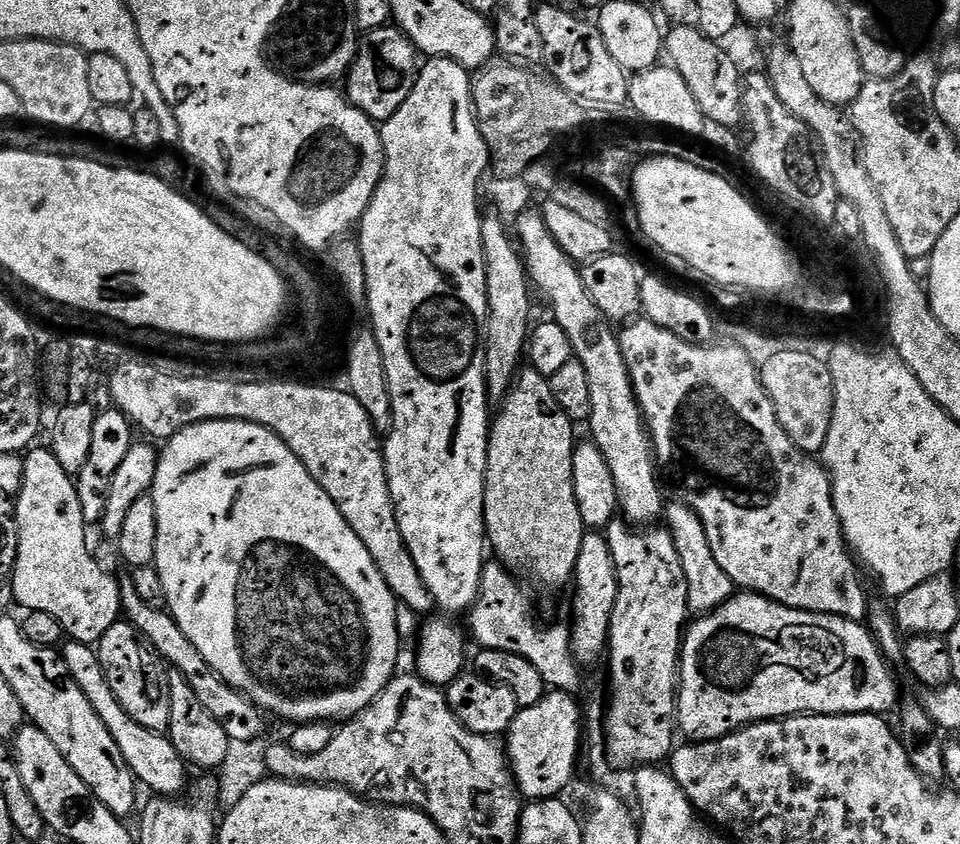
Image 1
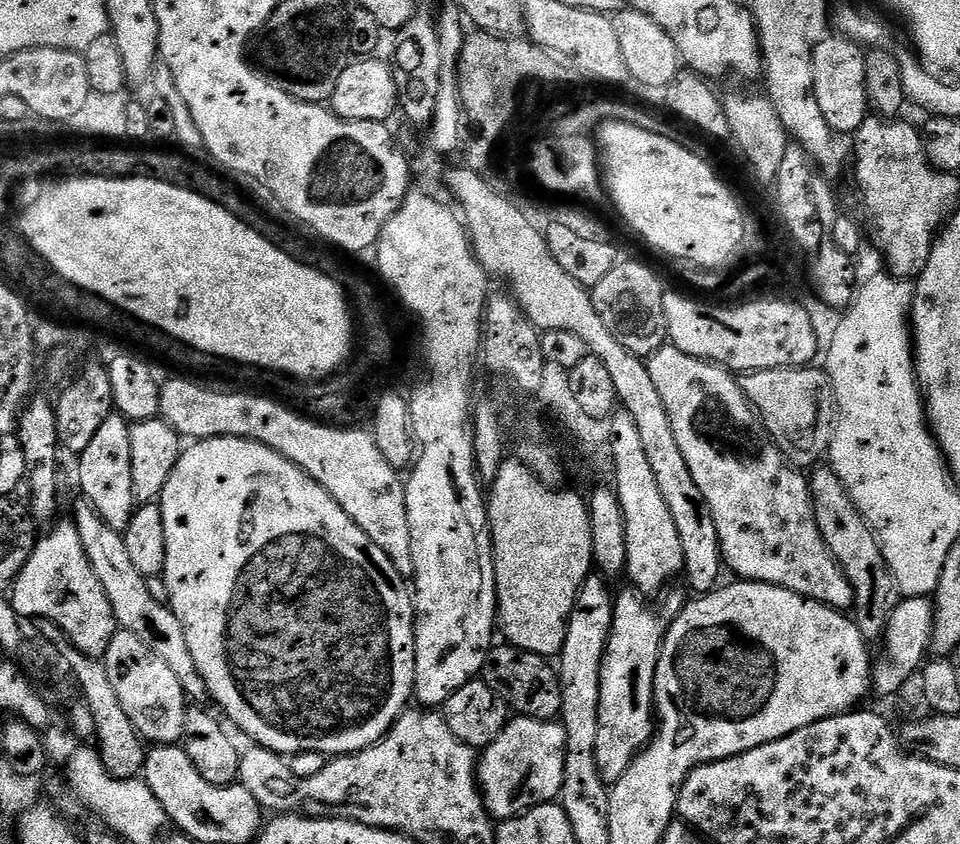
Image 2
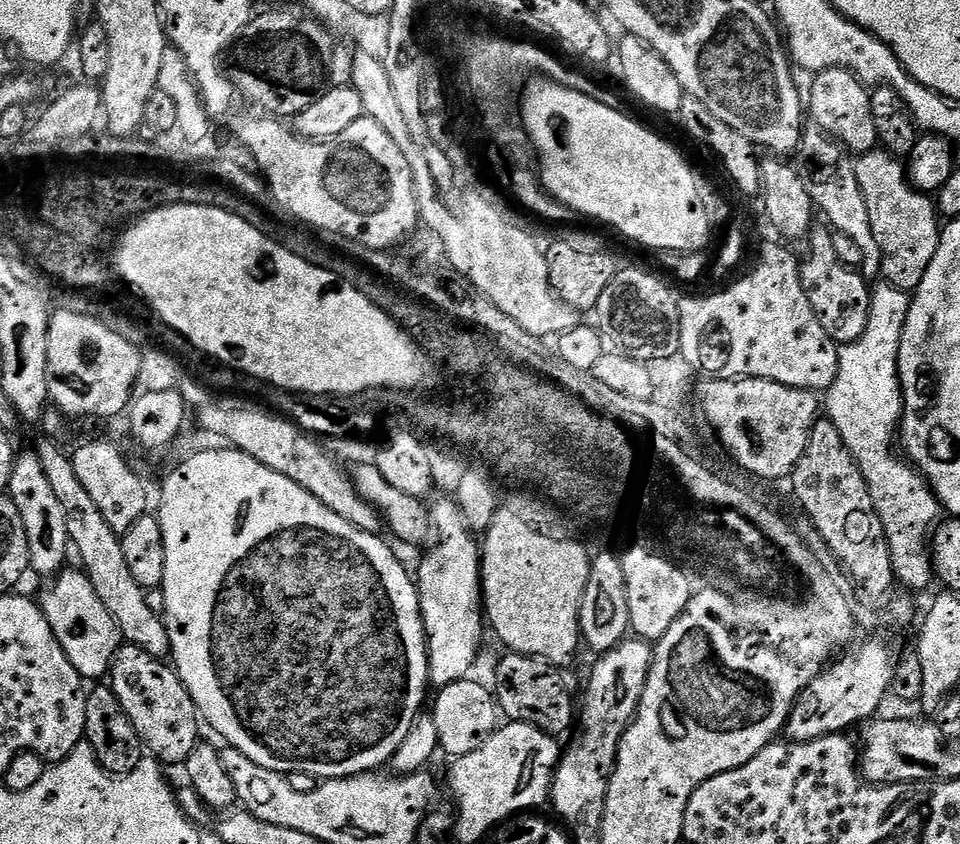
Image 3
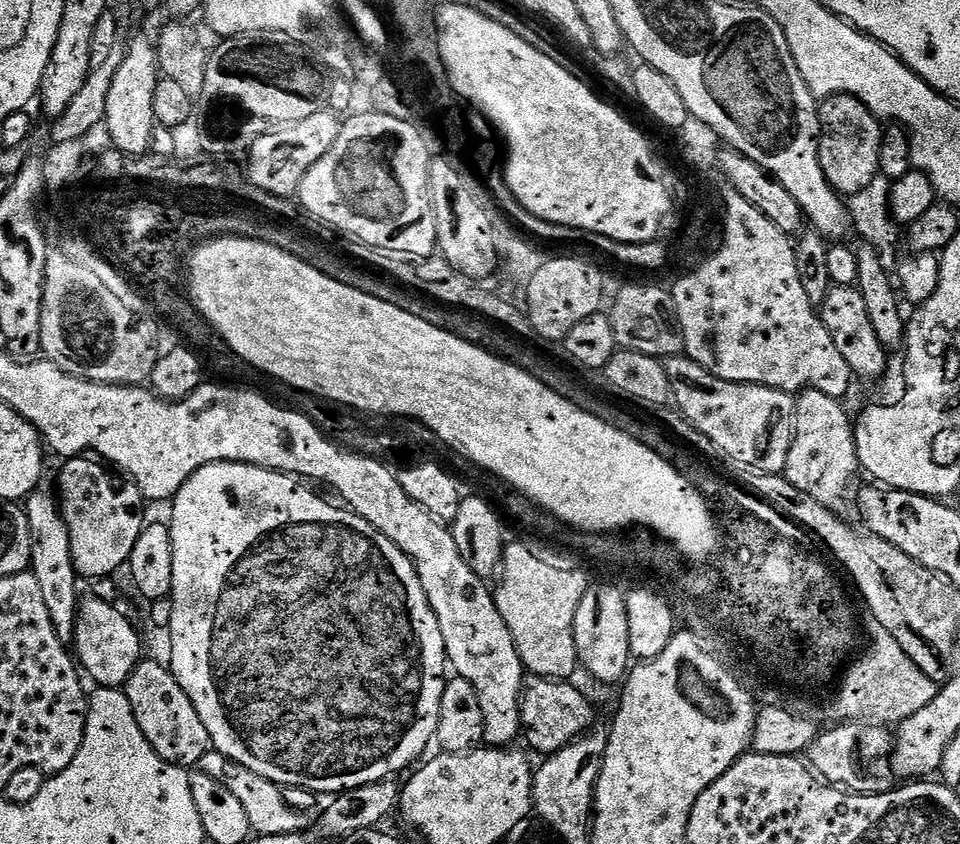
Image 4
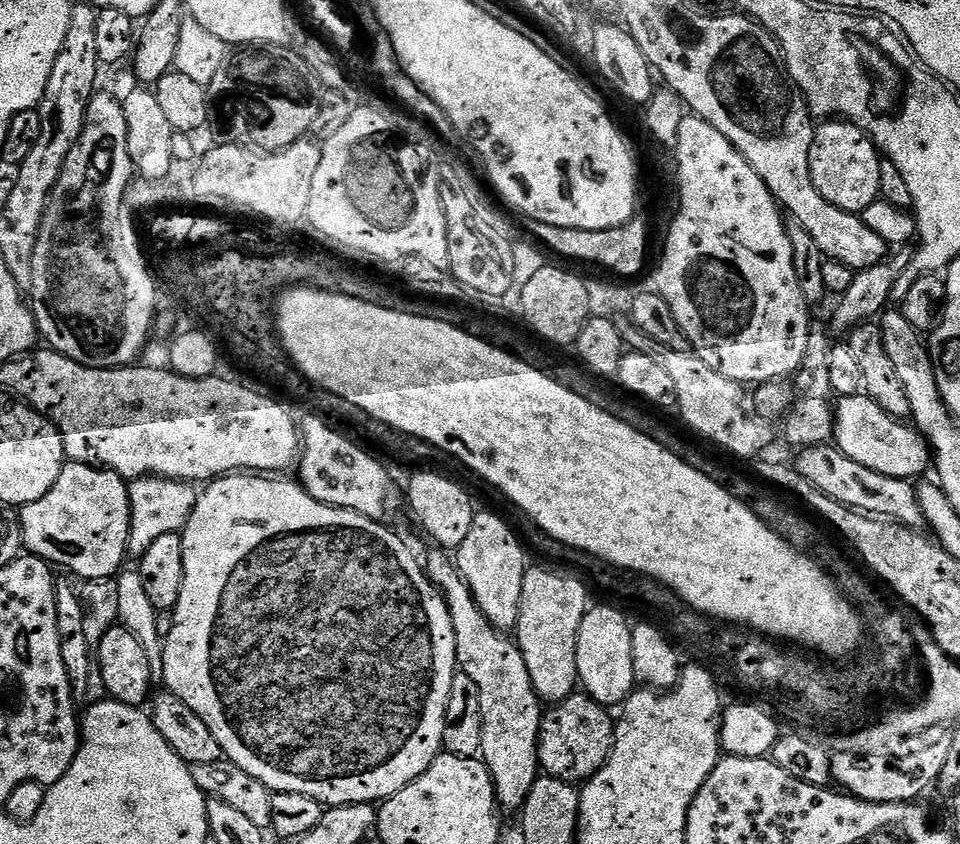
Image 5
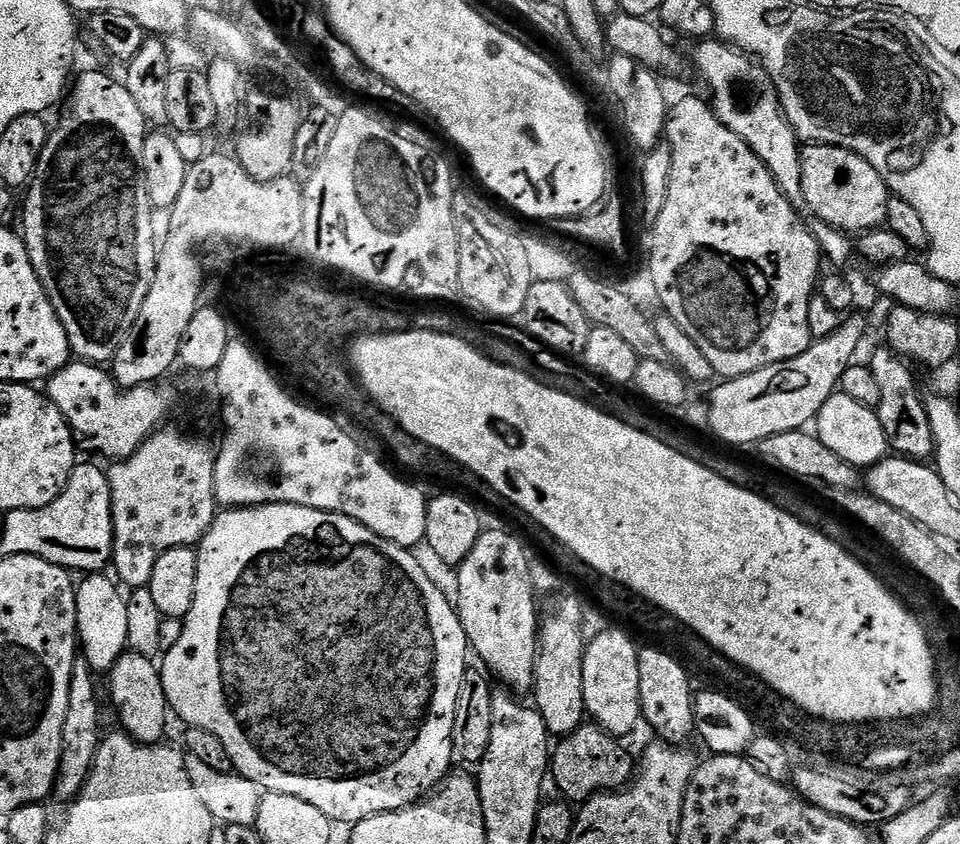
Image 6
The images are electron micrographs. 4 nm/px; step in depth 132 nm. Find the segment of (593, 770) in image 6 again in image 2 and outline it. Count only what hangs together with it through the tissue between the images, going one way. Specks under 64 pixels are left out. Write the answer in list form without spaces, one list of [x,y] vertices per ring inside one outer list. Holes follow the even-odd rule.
[[[504,642],[493,647],[488,654],[488,661],[484,664],[482,679],[485,684],[490,686],[490,690],[494,690],[494,694],[498,694],[504,701],[508,703],[509,709],[517,717],[529,716],[535,720],[556,720],[562,710],[562,686],[560,685],[560,673],[555,667],[552,668],[545,657],[538,654],[530,654],[521,648],[514,648],[511,644]]]

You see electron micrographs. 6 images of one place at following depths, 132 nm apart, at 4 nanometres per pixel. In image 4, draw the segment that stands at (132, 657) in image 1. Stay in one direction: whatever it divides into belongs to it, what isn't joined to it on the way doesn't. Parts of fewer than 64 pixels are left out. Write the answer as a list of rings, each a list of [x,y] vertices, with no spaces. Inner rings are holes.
[[[141,659],[134,674],[130,674],[126,691],[130,706],[134,706],[134,718],[138,718],[142,734],[146,734],[146,742],[150,742],[166,762],[185,770],[195,769],[202,754],[212,748],[212,739],[206,726],[202,726],[202,718],[198,718],[198,710],[194,710],[194,702],[190,702],[190,698],[186,698],[186,690],[178,686],[171,667],[156,660]]]

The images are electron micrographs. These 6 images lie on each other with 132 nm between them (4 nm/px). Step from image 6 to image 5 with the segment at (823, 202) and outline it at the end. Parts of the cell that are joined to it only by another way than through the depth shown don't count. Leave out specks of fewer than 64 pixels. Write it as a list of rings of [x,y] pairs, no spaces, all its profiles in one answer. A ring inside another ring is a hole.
[[[839,118],[821,123],[812,133],[810,178],[818,194],[822,194],[830,206],[838,206],[838,210],[863,214],[866,206],[881,199],[881,159],[881,153],[871,136]]]

